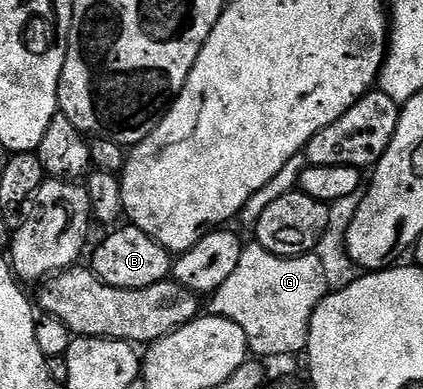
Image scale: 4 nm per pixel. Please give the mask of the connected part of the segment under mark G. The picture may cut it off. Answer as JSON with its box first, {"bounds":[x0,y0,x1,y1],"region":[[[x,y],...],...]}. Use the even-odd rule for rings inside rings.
{"bounds":[210,243,329,358],"region":[[[258,243],[246,246],[238,261],[233,275],[221,283],[221,287],[210,298],[210,312],[237,323],[245,331],[250,352],[256,358],[291,357],[294,353],[302,354],[307,348],[309,327],[313,319],[313,311],[323,302],[329,292],[327,286],[327,269],[319,258],[318,252],[306,253],[300,257],[282,257],[265,251]]]}

